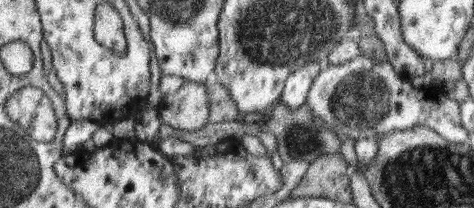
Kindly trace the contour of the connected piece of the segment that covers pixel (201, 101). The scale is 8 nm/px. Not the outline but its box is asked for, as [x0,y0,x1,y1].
[159,82,210,132]

